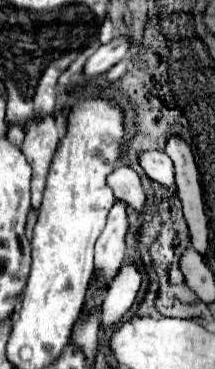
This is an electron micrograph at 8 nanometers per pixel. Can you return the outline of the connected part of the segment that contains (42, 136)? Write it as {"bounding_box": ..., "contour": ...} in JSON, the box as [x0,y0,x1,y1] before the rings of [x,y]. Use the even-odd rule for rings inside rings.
{"bounding_box":[21,117,59,209],"contour":[[[45,117],[41,123],[31,123],[25,133],[21,151],[33,169],[31,197],[33,197],[35,209],[41,207],[43,191],[45,191],[45,183],[47,183],[47,171],[51,167],[51,159],[57,149],[57,143],[59,143],[59,139],[57,139],[57,129],[55,129],[53,117]]]}

